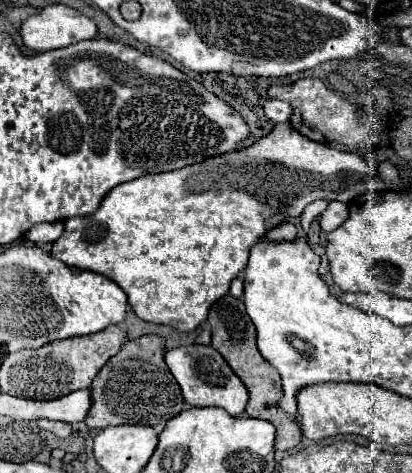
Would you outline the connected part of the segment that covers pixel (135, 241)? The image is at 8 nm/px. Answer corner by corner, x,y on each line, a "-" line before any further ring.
278,123
274,127
274,131
270,135
266,135
262,141
254,143
248,149
240,149
240,151
232,151
232,153
224,153
212,159
206,159
198,165
190,165
178,171
170,171
170,173
162,173
162,175
146,175
142,179
132,179
130,183
122,183
118,187
114,187
114,191
110,191
110,195
106,199
102,199
100,207
96,213
86,215
86,217
74,217
74,219
66,219
64,221
64,233
60,235
60,239
56,239
50,245
50,255
64,261
70,267
78,267
78,269
86,269
86,271
94,271
100,273
108,279
112,279
116,285
120,285
124,289
124,293
128,295
128,303
132,305
134,313
150,323
158,323
158,325
168,325
174,327
178,331
194,331
202,321
206,321
208,317
208,309
210,305
220,299
222,295
228,293
230,289
230,281
246,267
248,263
248,253
250,247
264,237
266,231
270,231
272,227
280,225
282,221
288,221
292,217
302,215
304,207
316,199
326,199
326,201
352,201
358,195
366,195
368,191
384,191
390,189
388,183
384,183
378,175
378,171
374,167
370,167
370,163
358,155
358,153
350,153
350,151
338,151
334,147
328,147
326,143
316,143
308,137
304,137
302,133
298,133
290,123

